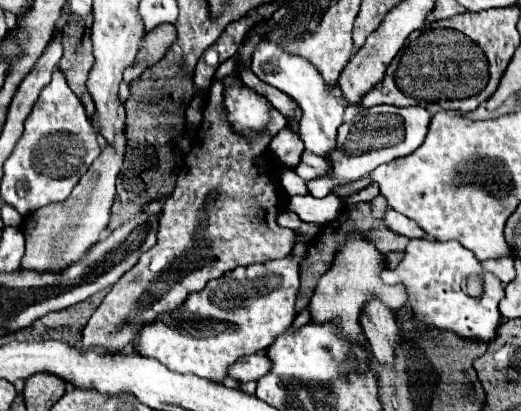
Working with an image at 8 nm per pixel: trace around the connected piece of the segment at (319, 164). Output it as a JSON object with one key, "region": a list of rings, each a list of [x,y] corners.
{"region":[[[307,150],[301,154],[299,164],[293,168],[293,172],[297,176],[301,176],[303,180],[313,180],[313,178],[319,178],[319,176],[325,176],[329,170],[331,168],[329,168],[329,162],[325,158],[319,158],[319,156],[315,156]]]}

